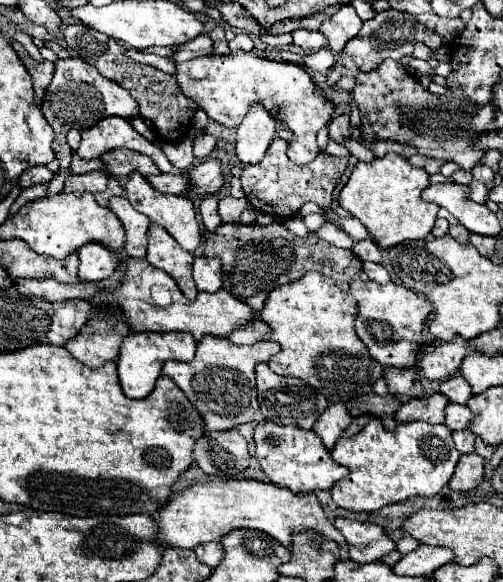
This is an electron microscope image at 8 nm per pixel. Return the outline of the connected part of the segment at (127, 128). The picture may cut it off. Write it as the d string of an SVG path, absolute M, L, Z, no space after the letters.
M108 116L104 120L100 120L96 126L84 130L82 142L80 142L80 148L76 150L76 154L82 158L98 158L104 152L114 150L114 148L130 148L130 150L142 152L152 158L152 162L162 173L182 174L179 168L174 168L168 162L168 158L164 156L164 152L158 146L154 146L148 138L138 134L128 120L118 118L118 116Z

